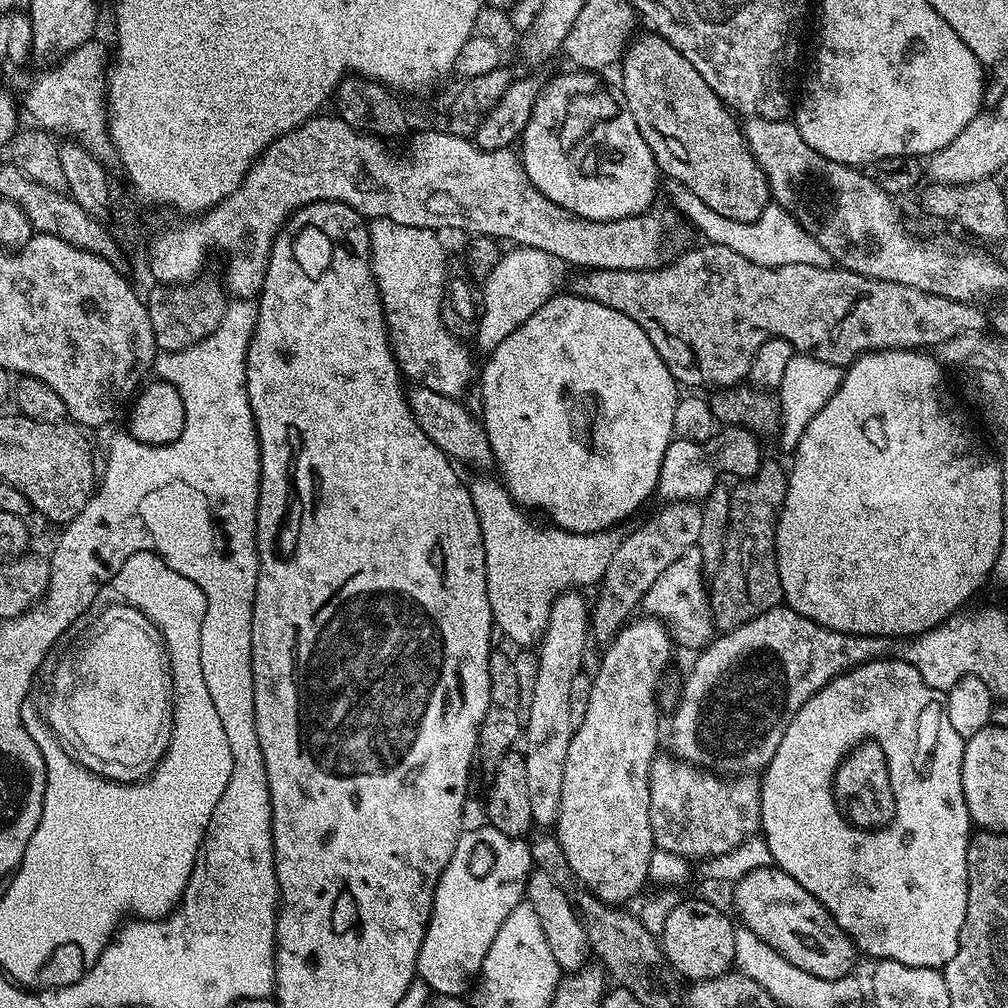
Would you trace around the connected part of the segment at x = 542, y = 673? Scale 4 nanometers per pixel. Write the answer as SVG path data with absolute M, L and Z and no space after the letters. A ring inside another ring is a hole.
M565 590L553 600L548 625L539 641L540 665L532 684L532 697L526 700L526 723L522 728L522 751L526 762L526 783L530 789L533 825L548 830L555 825L562 802L562 774L566 770L566 750L574 731L570 710L570 682L585 667L584 647L590 644L590 604L579 591Z

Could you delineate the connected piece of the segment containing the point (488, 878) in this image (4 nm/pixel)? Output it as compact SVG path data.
M491 826L483 827L469 827L461 831L454 846L454 854L434 890L432 913L428 919L426 934L422 938L416 970L419 979L424 980L437 996L463 997L469 991L468 983L479 977L486 950L490 950L490 942L494 942L494 934L498 934L510 910L514 910L514 906L525 899L528 877L534 871L532 855L523 839L502 834L502 830Z

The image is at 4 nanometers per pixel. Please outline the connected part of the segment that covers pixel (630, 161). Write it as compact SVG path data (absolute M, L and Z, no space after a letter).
M583 70L568 71L572 72L564 72L541 87L522 137L524 152L519 157L524 172L545 198L575 216L606 222L645 215L656 200L656 192L658 196L658 169L650 146L646 146L638 130L638 122L634 122L628 105L617 93L615 96L600 85L599 75Z

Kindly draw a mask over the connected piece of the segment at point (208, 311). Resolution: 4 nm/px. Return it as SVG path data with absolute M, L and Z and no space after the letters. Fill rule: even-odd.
M198 280L177 285L152 286L144 298L150 314L151 329L154 330L156 347L163 352L180 352L205 340L221 324L227 308L226 299L214 282Z

